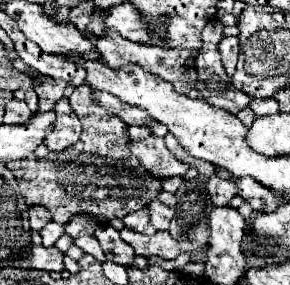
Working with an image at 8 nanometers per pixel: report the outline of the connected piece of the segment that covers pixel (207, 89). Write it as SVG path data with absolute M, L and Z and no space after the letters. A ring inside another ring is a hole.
M215 16L215 20L211 20L203 28L203 48L195 60L197 68L195 88L199 90L201 98L207 100L211 106L237 114L239 110L247 108L253 98L231 86L231 78L225 74L219 58L217 50L219 40L223 40L223 24L219 16Z

